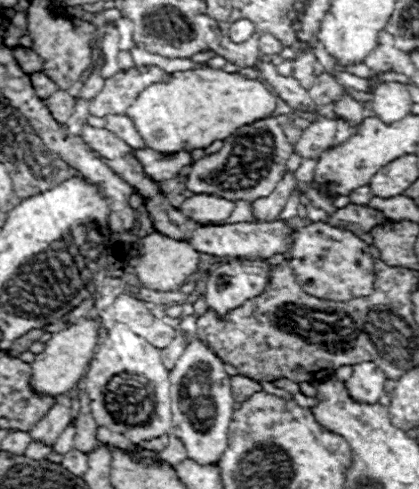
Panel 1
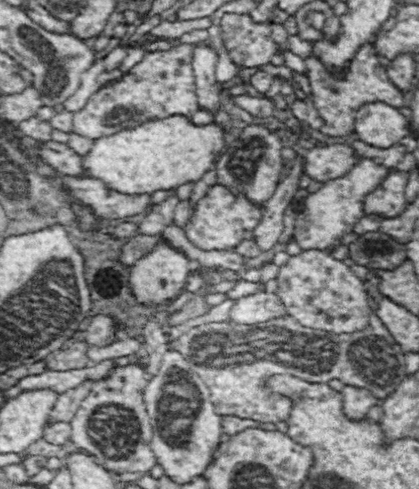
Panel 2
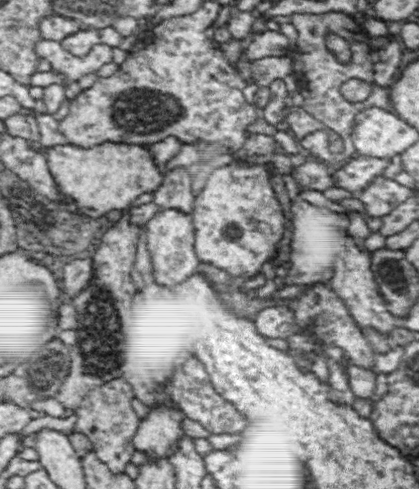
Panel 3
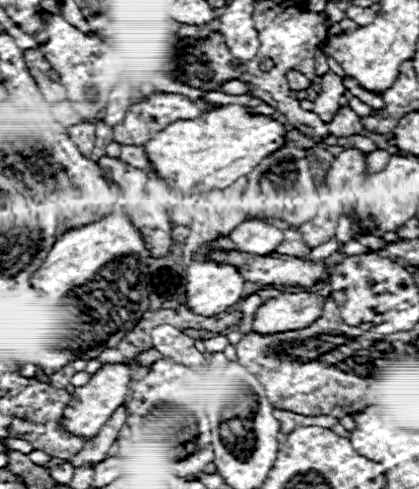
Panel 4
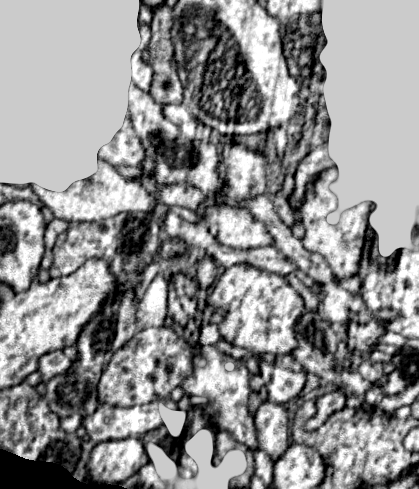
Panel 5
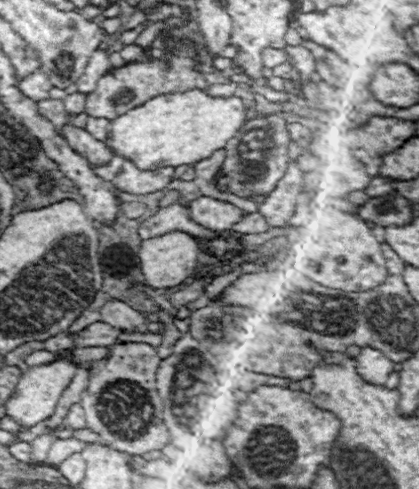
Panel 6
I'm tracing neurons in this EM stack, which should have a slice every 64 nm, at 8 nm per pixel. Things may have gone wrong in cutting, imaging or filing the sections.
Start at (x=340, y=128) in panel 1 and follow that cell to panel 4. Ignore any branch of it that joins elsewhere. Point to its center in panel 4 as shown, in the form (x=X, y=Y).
(x=376, y=161)

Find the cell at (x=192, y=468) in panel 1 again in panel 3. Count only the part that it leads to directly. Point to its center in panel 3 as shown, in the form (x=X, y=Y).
(x=154, y=479)

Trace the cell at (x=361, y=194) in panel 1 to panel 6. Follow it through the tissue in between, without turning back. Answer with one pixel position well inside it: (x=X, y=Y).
(x=381, y=188)

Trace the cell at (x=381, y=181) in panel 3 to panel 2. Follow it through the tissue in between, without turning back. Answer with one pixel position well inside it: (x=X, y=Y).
(x=390, y=201)

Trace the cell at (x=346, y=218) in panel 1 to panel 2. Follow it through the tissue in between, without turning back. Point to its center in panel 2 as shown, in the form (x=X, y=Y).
(x=377, y=251)

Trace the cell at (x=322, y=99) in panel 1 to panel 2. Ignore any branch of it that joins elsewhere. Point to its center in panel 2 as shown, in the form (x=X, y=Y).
(x=305, y=111)

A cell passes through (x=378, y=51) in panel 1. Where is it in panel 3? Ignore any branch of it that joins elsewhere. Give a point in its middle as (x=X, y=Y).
(x=319, y=73)

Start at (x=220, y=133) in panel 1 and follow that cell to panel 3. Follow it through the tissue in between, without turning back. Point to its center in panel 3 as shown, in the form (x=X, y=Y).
(x=111, y=177)

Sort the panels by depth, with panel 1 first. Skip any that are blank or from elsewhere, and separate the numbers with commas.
1, 4, 6, 2, 5, 3

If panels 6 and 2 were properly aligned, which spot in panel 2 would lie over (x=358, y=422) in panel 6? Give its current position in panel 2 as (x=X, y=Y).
(x=339, y=462)

